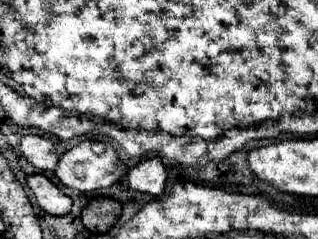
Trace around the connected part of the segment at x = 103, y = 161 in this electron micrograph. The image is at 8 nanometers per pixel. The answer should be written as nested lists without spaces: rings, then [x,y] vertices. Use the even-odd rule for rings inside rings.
[[[86,140],[68,150],[54,172],[64,186],[80,192],[92,192],[116,184],[124,176],[126,166],[110,144],[104,154],[94,154],[90,142]]]

